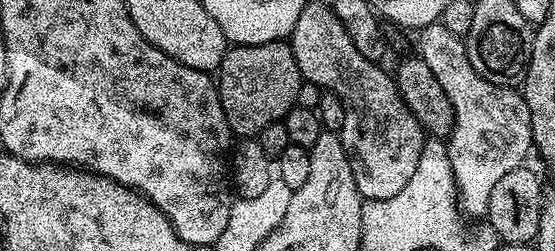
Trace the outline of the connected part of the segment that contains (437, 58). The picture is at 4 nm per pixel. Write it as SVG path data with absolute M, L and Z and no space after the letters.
M439 22L428 24L419 29L420 49L418 55L421 60L430 66L430 74L438 78L438 86L446 90L446 98L450 98L450 106L454 106L455 128L452 135L447 137L448 157L450 166L454 170L456 179L456 191L458 199L465 213L472 216L487 217L488 203L490 202L490 190L510 170L521 167L527 161L533 151L532 123L530 122L530 109L526 106L523 95L515 87L501 86L499 84L488 84L474 66L470 66L470 58L465 41L459 36L450 34L446 26Z

